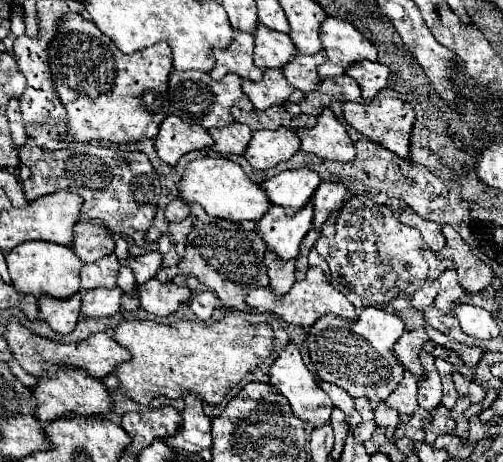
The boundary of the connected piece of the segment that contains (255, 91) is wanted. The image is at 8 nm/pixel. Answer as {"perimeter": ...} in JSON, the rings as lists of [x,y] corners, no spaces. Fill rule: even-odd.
{"perimeter":[[[264,71],[264,79],[258,83],[242,81],[242,91],[250,97],[256,109],[264,111],[272,105],[284,103],[300,103],[306,99],[306,93],[294,89],[282,71]]]}

